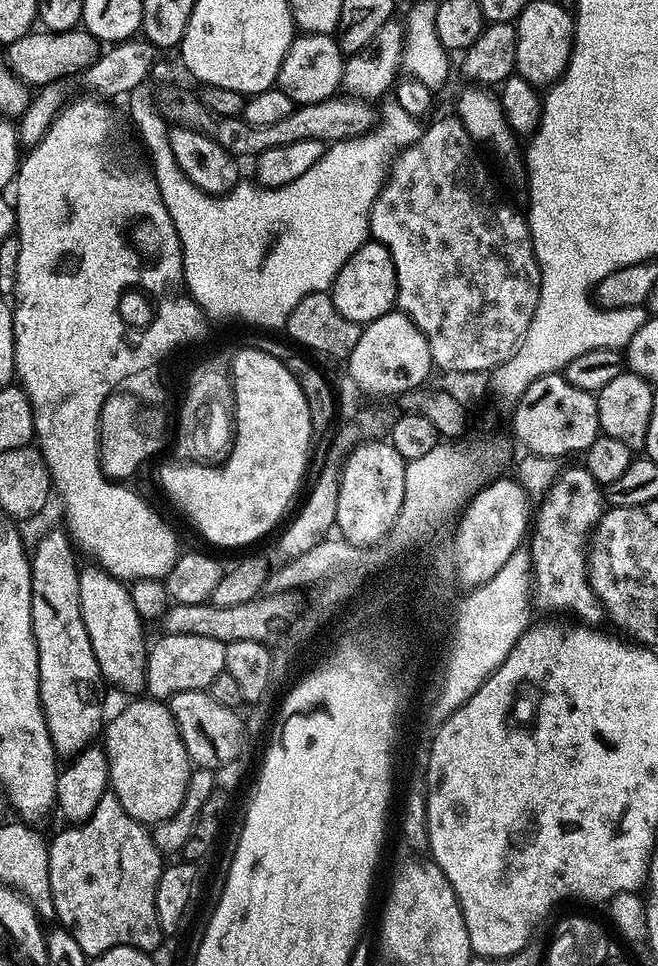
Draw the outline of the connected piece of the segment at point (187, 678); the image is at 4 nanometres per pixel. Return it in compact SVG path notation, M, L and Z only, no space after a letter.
M164 634L161 637L148 649L146 692L149 697L164 702L179 692L208 690L224 671L225 641L198 634Z

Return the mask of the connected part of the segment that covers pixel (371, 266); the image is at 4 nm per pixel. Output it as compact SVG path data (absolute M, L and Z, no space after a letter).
M366 242L338 270L330 295L334 306L347 320L366 325L393 311L396 304L396 271L390 250L385 244Z

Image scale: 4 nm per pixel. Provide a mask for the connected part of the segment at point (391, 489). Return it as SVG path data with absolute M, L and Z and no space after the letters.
M372 438L357 444L348 452L344 472L339 473L337 518L335 527L339 535L351 544L376 545L383 541L401 519L403 510L403 487L405 485L405 461L391 442Z

